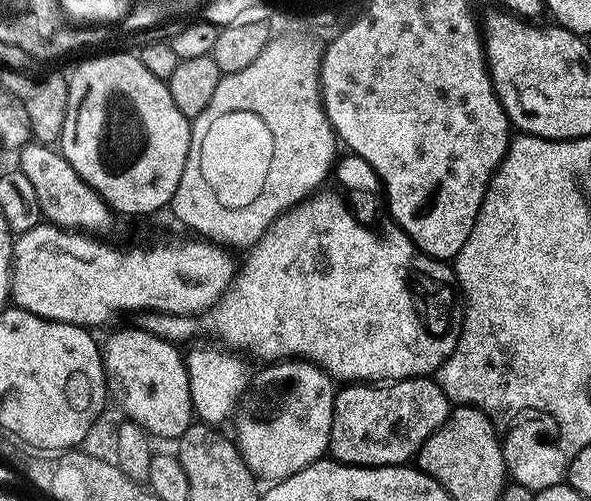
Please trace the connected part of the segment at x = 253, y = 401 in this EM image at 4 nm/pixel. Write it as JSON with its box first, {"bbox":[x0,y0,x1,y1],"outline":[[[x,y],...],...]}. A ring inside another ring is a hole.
{"bbox":[235,360,339,482],"outline":[[[287,360],[284,362],[277,362],[277,363],[274,363],[272,366],[265,366],[262,368],[265,368],[265,369],[263,369],[262,372],[258,374],[258,376],[256,373],[256,375],[254,375],[252,377],[251,394],[246,395],[244,397],[243,403],[240,405],[240,408],[239,408],[239,413],[236,415],[235,425],[237,424],[237,436],[235,435],[235,443],[236,443],[237,447],[241,449],[242,456],[245,457],[245,465],[253,471],[254,476],[260,478],[262,481],[273,480],[273,481],[269,481],[269,482],[280,482],[282,480],[289,480],[289,479],[291,479],[292,476],[295,476],[295,475],[299,474],[300,472],[306,471],[311,467],[320,465],[322,463],[322,461],[324,461],[326,459],[326,457],[328,457],[325,455],[328,454],[329,447],[331,447],[333,444],[333,428],[334,428],[334,432],[335,432],[335,425],[338,423],[338,419],[337,419],[337,394],[339,391],[339,384],[338,384],[338,381],[334,380],[333,377],[329,376],[325,371],[322,370],[322,368],[320,368],[319,366],[315,366],[314,364],[308,364],[307,361],[305,361],[305,360]]]}

